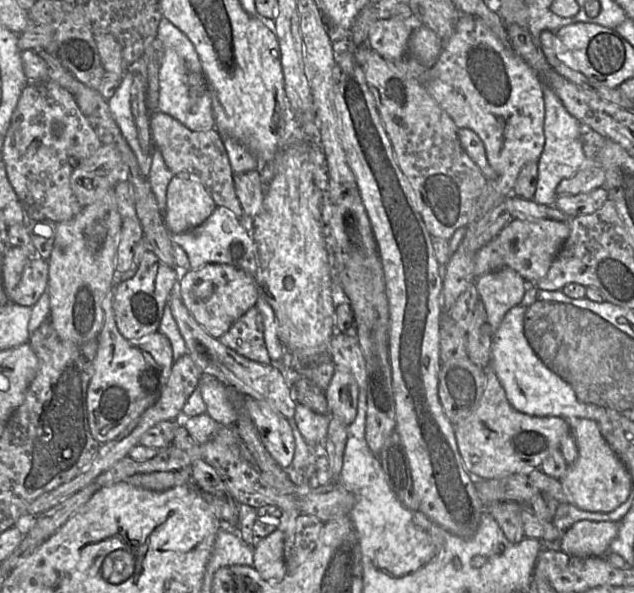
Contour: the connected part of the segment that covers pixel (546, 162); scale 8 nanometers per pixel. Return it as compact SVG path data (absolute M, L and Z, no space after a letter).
M548 87L544 89L545 120L544 135L545 145L538 160L538 181L533 200L542 205L554 205L556 189L564 179L572 177L588 159L582 142L583 126L565 108L557 95Z

